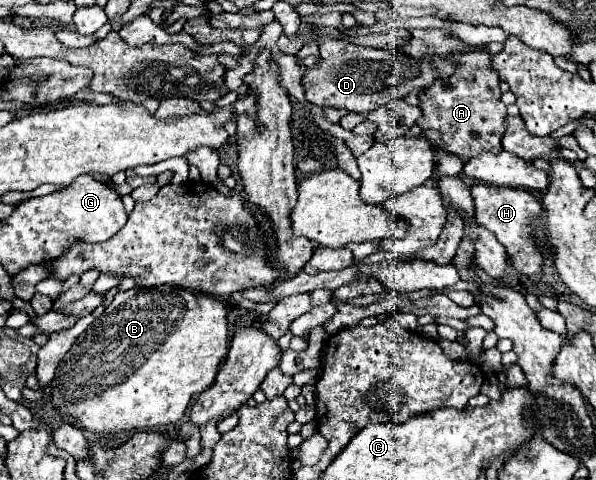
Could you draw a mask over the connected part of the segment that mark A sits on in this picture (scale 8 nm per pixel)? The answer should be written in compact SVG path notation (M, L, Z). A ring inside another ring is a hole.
M471 50L465 56L455 56L455 62L459 68L451 78L443 78L419 94L423 116L417 120L417 126L423 132L437 130L445 142L441 150L455 152L465 158L473 158L481 152L499 152L507 108L501 102L499 76L491 70L491 56L483 50Z

